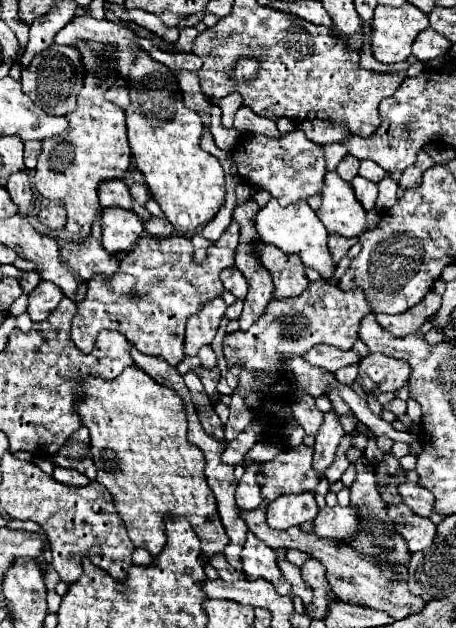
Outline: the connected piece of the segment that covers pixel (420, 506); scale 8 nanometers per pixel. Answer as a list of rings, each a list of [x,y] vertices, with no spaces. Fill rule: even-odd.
[[[403,484],[401,490],[399,490],[403,502],[419,516],[423,518],[429,518],[431,512],[433,512],[433,504],[435,504],[435,496],[423,488],[423,486],[417,486],[417,484]]]

